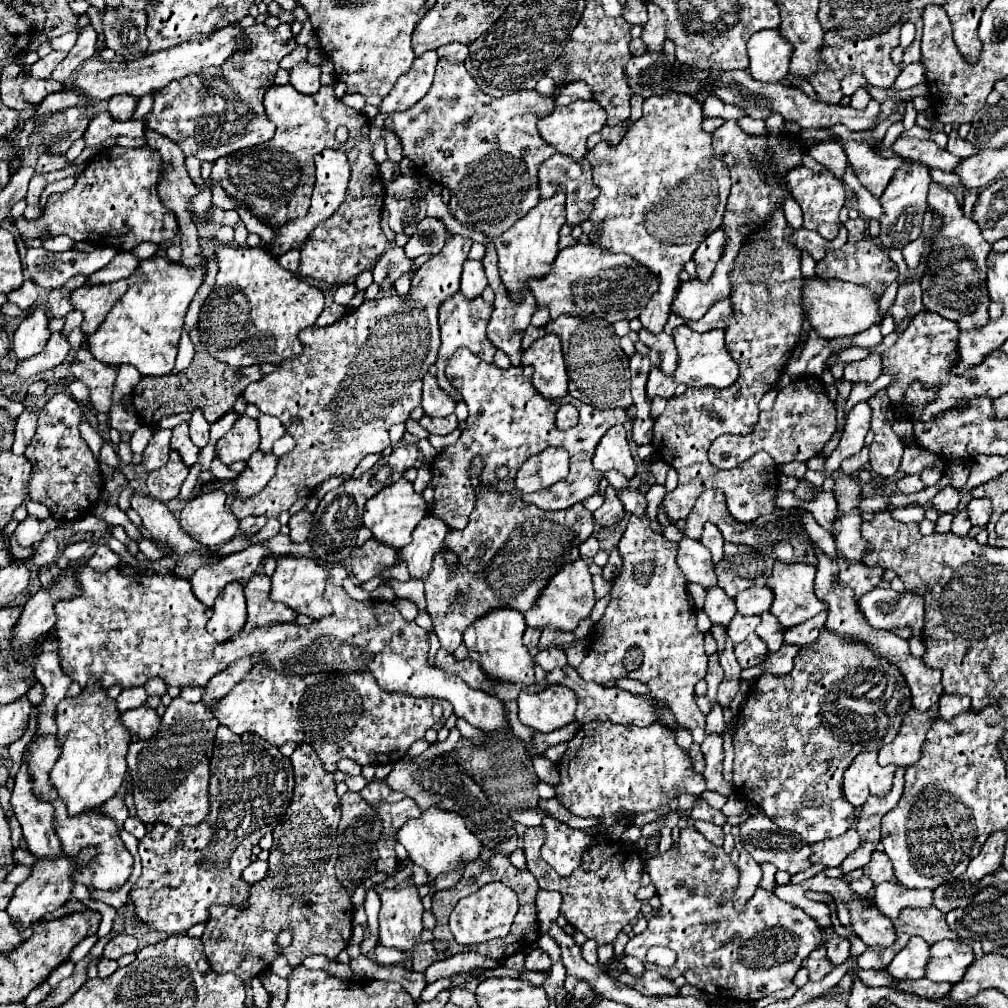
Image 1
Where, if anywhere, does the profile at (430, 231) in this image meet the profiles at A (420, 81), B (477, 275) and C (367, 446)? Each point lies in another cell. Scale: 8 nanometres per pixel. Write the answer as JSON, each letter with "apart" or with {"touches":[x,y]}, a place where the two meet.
{"A":"apart","B":"apart","C":{"touches":[442,247]}}

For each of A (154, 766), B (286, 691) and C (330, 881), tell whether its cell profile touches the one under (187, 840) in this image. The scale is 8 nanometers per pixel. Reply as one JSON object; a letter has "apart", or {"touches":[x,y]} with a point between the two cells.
{"A":{"touches":[208,792]},"B":{"touches":[249,732]},"C":{"touches":[292,793]}}

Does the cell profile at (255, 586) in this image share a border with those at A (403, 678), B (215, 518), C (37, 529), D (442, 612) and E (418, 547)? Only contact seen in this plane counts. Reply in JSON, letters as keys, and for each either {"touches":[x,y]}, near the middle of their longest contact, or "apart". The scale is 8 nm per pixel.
{"A":{"touches":[267,625]},"B":"apart","C":"apart","D":"apart","E":"apart"}

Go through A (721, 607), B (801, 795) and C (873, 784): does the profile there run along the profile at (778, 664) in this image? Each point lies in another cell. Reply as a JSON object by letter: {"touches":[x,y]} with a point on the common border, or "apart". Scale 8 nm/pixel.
{"A":"apart","B":{"touches":[781,674]},"C":"apart"}

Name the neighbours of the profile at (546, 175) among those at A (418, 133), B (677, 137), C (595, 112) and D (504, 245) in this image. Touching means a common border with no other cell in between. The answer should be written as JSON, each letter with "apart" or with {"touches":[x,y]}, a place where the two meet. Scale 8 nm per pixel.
{"A":{"touches":[538,171]},"B":{"touches":[591,173]},"C":{"touches":[571,156]},"D":{"touches":[563,202]}}

